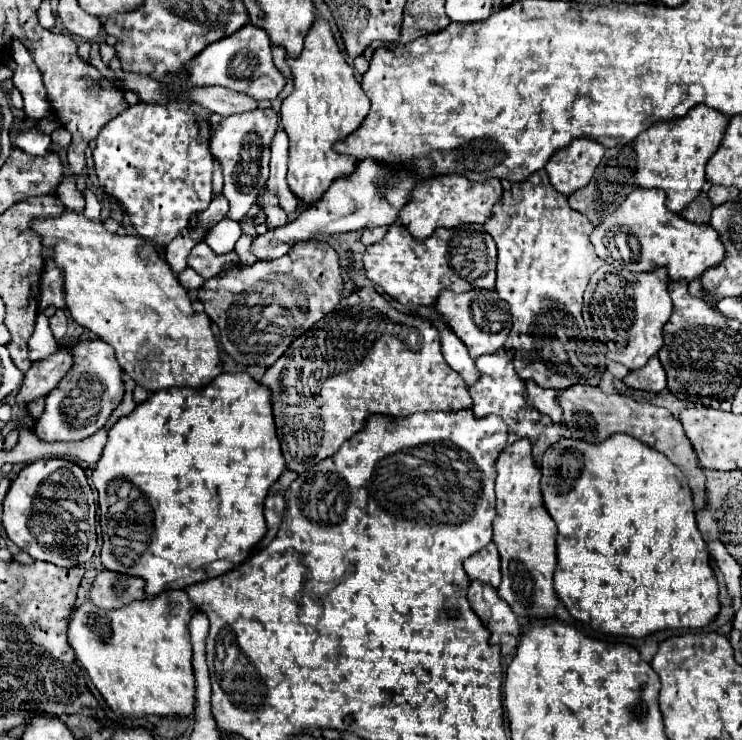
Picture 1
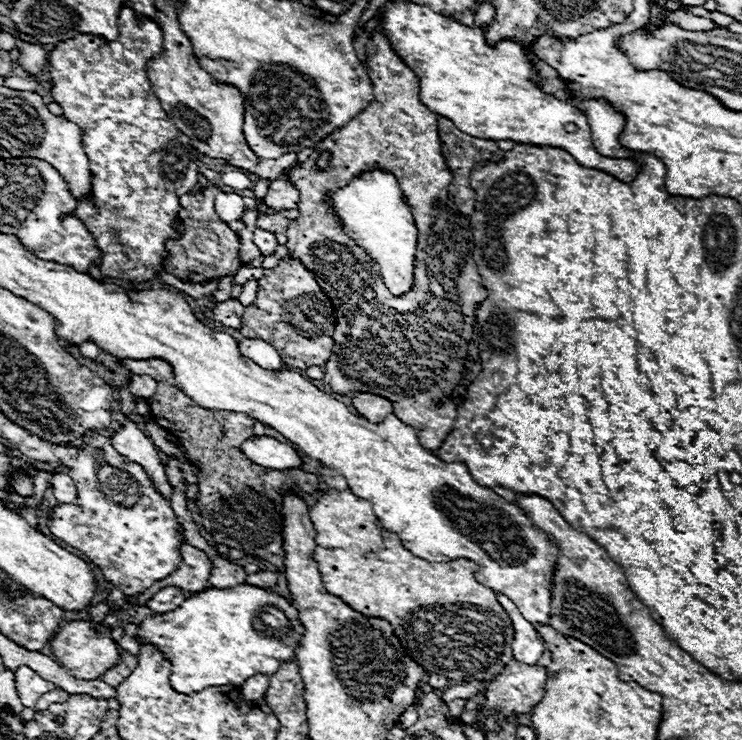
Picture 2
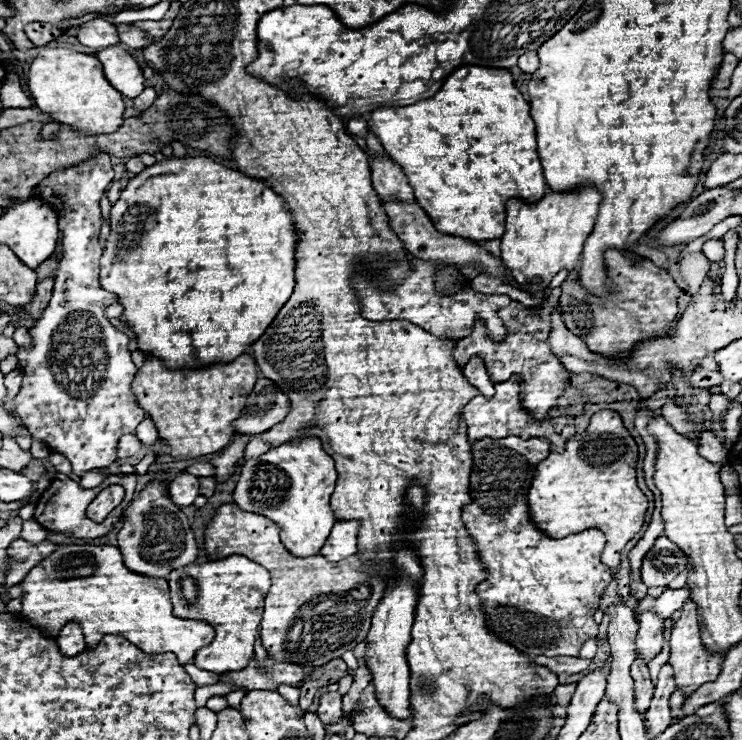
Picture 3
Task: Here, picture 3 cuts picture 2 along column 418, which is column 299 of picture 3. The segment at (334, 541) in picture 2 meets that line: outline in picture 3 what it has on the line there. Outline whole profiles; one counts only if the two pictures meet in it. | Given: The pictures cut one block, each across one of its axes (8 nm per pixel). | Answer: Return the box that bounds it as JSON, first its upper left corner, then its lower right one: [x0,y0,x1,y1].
[204,504,386,666]

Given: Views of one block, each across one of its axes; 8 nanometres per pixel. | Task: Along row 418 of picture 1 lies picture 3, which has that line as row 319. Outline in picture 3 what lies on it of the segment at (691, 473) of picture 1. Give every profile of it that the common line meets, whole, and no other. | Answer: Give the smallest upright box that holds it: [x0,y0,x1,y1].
[560,250,680,356]

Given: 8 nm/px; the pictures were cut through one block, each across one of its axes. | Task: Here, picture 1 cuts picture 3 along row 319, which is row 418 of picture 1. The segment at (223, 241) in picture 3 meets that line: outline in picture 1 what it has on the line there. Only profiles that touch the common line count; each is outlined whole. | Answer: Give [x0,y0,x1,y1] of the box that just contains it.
[92,372,286,596]

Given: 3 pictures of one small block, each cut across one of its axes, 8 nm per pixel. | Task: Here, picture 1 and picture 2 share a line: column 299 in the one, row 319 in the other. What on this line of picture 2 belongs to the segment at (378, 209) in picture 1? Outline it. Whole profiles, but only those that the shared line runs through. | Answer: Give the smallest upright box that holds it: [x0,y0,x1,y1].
[212,300,246,330]

